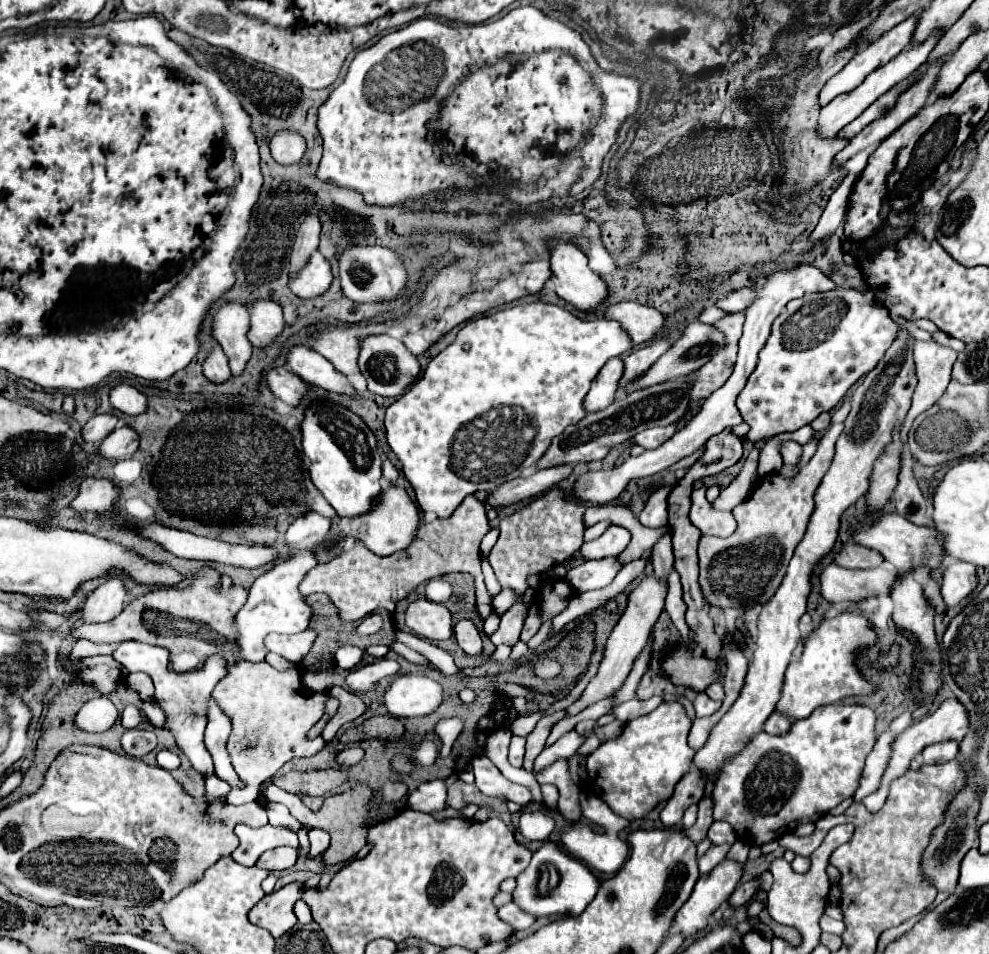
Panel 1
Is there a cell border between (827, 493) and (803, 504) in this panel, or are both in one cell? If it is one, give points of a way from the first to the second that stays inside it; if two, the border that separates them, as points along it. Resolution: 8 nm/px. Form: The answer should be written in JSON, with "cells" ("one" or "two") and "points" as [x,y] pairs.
{"cells":"two","points":[[798,544],[803,540],[813,511],[815,511],[814,496],[816,490],[819,488],[825,473],[829,470],[835,455]]}

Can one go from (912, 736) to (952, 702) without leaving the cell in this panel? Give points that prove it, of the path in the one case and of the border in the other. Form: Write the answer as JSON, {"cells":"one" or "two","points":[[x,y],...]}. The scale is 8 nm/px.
{"cells":"one","points":[[922,727]]}

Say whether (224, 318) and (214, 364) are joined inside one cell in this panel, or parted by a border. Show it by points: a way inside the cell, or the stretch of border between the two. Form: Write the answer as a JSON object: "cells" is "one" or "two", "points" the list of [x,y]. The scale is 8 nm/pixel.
{"cells":"two","points":[[217,344],[219,344],[223,348],[223,353],[225,353],[225,355],[227,356],[228,364],[230,365],[230,370],[232,371],[232,376]]}

